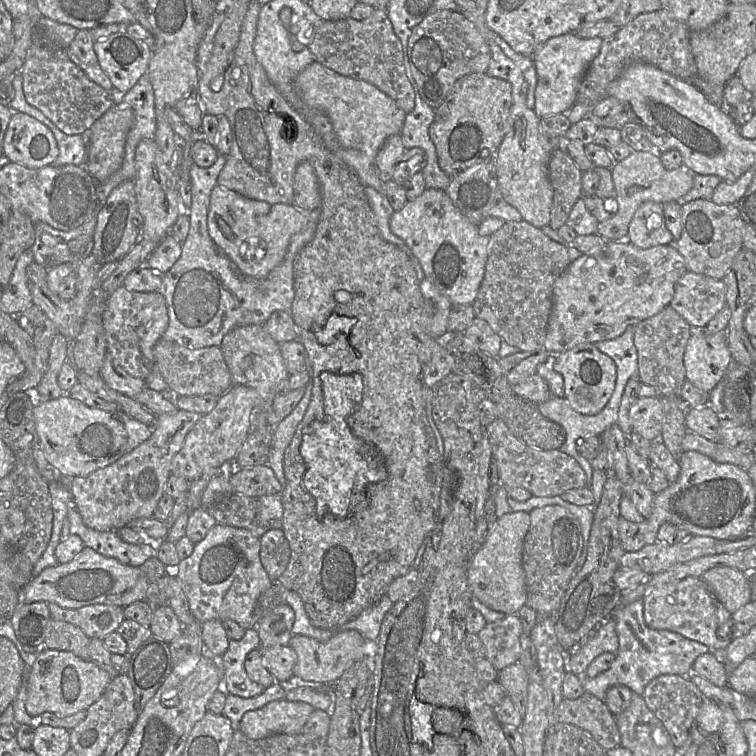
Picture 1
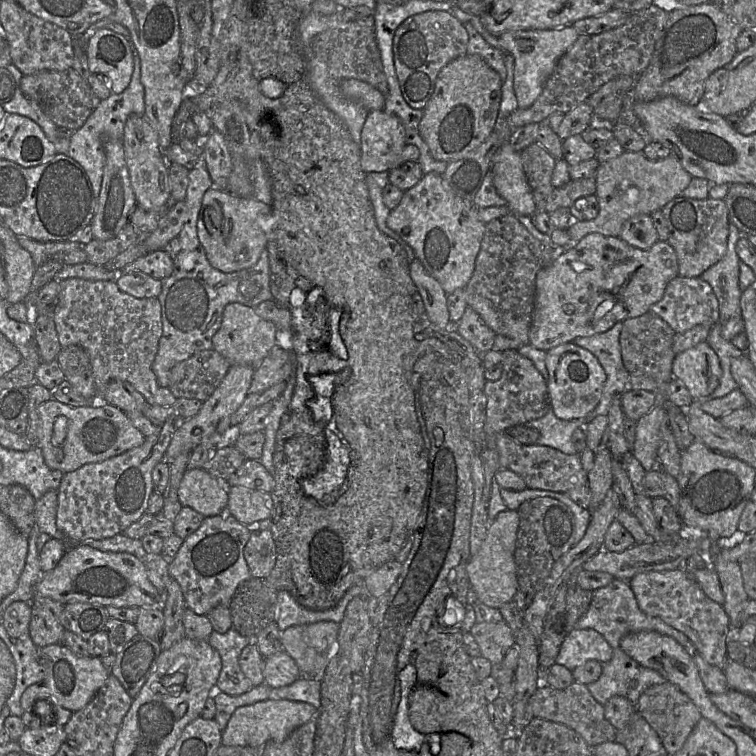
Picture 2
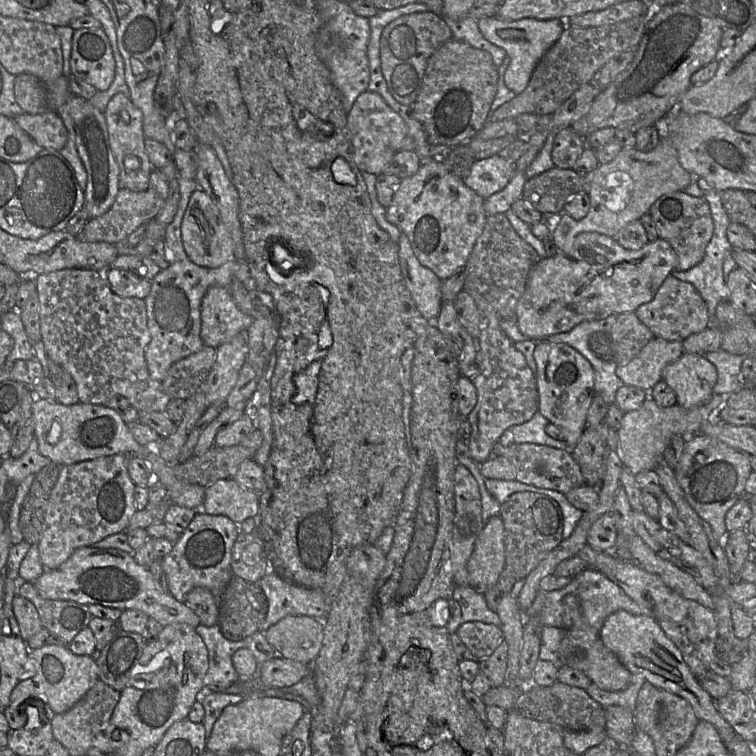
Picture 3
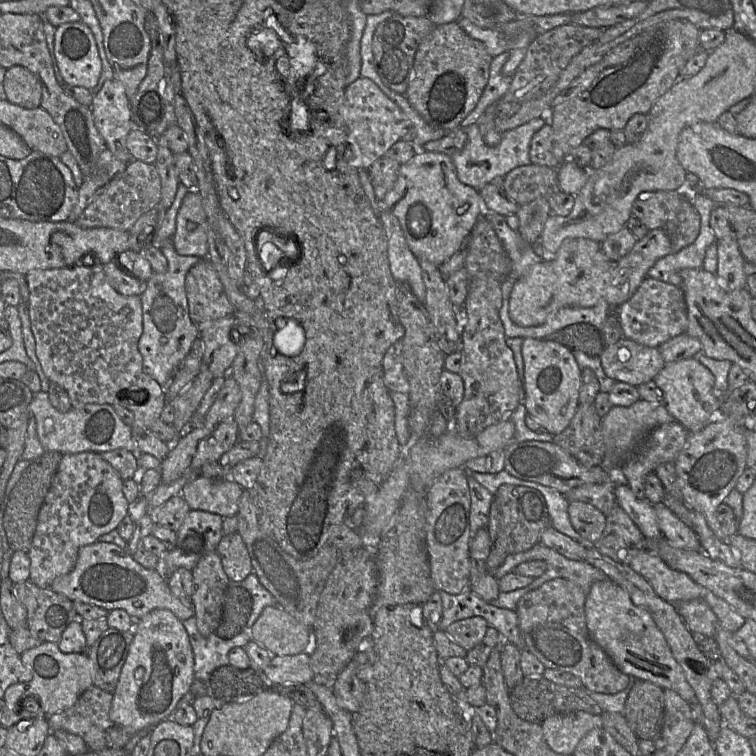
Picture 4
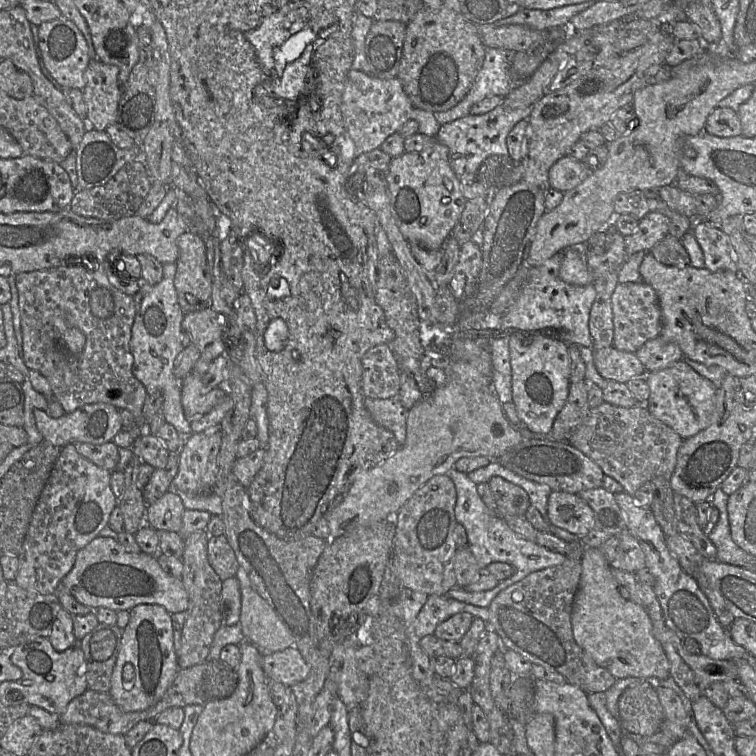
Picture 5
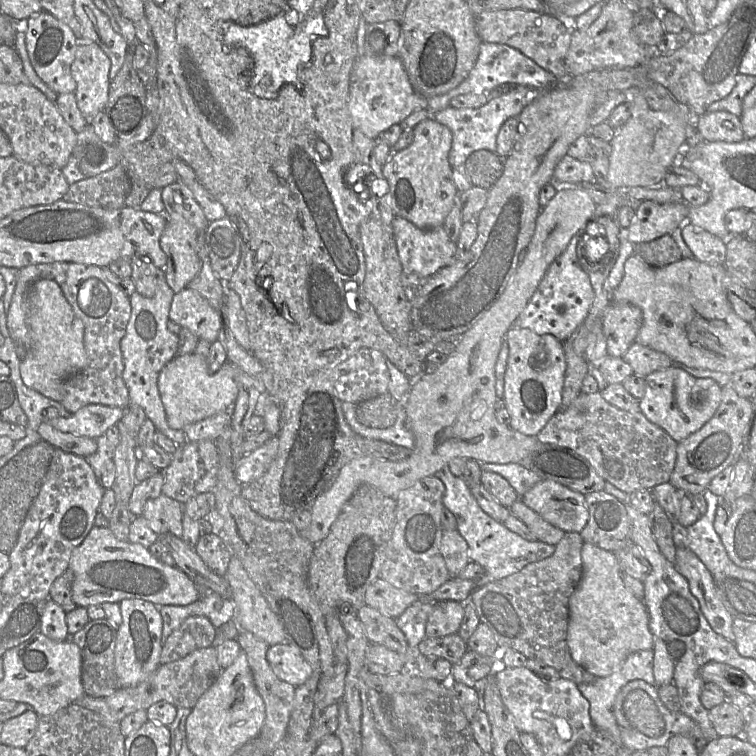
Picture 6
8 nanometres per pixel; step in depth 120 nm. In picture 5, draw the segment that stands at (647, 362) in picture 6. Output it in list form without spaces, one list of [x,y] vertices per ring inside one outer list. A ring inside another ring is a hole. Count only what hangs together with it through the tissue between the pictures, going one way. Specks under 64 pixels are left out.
[[[660,337],[645,342],[635,354],[648,373],[666,368],[685,357],[676,343]]]

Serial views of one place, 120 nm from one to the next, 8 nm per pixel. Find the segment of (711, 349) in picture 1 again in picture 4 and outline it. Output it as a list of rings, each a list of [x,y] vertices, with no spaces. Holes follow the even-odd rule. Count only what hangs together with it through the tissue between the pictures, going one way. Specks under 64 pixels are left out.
[[[695,357],[666,364],[653,380],[663,393],[662,404],[689,432],[703,428],[719,415],[720,395],[714,390],[715,377]]]

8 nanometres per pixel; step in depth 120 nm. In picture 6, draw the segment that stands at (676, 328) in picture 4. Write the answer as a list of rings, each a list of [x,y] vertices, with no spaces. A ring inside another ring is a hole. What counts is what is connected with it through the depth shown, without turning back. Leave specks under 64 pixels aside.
[[[611,302],[601,322],[607,341],[607,355],[622,357],[635,343],[643,323],[642,310],[629,303]]]

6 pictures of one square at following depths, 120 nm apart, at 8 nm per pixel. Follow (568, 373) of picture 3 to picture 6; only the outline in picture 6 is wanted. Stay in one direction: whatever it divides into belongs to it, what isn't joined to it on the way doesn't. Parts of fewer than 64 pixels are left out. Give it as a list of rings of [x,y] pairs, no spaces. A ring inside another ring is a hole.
[[[510,328],[505,335],[509,346],[504,378],[503,401],[510,414],[509,427],[536,436],[561,409],[566,371],[564,342],[551,334],[536,334],[526,328]]]

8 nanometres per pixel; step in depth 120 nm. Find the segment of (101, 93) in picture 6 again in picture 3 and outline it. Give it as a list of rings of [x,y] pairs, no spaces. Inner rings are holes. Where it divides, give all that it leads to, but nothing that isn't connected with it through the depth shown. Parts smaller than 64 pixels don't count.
[[[116,93],[102,112],[108,131],[110,148],[119,166],[122,187],[142,192],[148,188],[151,172],[155,169],[145,150],[142,112],[134,106],[129,96]]]

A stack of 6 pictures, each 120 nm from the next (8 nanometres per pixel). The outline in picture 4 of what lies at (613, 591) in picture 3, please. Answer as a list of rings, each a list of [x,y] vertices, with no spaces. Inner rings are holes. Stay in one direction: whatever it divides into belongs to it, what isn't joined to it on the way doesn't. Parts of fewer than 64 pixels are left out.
[[[540,543],[525,552],[508,555],[503,564],[495,570],[493,576],[498,580],[513,572],[520,563],[535,560],[544,561],[547,564],[547,569],[541,576],[535,578],[530,585],[522,588],[524,590],[528,587],[528,592],[547,581],[563,578],[581,587],[587,595],[593,583],[607,579],[602,571],[585,561],[568,559]]]

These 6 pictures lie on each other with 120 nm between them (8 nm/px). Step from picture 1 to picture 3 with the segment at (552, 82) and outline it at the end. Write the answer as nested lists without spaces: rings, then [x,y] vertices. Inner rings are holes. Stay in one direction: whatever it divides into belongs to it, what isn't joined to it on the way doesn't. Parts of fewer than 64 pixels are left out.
[[[483,17],[478,19],[478,27],[482,35],[492,44],[505,50],[510,63],[504,74],[507,88],[516,94],[523,92],[532,73],[547,50],[560,38],[566,25],[560,19],[538,20],[523,18],[506,21],[497,17]]]

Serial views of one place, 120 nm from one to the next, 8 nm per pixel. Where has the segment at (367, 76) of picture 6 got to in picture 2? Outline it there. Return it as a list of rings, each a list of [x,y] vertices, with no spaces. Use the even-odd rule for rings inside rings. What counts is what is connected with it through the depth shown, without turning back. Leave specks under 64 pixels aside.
[[[385,110],[369,111],[361,132],[360,159],[366,173],[388,172],[400,164],[405,130],[400,118]]]

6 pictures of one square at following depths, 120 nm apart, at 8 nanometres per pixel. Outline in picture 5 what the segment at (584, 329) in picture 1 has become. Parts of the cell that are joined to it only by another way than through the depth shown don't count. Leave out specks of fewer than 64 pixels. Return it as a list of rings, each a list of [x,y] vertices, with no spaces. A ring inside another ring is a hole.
[[[650,212],[639,220],[637,229],[625,237],[626,258],[649,250],[669,234],[669,219],[662,213]],[[574,245],[564,250],[563,253],[559,278],[572,285],[593,285],[593,274],[587,265],[587,245]]]

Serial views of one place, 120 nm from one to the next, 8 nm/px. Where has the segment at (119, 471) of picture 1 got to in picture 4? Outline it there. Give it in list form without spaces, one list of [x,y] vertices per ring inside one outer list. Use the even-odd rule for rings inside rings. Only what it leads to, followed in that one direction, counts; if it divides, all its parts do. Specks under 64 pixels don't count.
[[[80,452],[62,455],[40,509],[32,544],[27,552],[30,559],[29,581],[40,588],[49,588],[57,577],[69,573],[74,568],[78,551],[82,546],[92,544],[99,536],[117,529],[120,522],[128,516],[130,505],[123,494],[122,486],[123,480],[99,453]]]

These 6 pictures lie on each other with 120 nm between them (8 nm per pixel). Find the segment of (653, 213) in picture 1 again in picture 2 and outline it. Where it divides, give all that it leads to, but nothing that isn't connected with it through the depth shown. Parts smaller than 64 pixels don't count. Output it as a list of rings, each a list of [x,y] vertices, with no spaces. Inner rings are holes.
[[[638,214],[629,218],[623,224],[619,237],[639,249],[648,249],[659,241],[651,214]]]

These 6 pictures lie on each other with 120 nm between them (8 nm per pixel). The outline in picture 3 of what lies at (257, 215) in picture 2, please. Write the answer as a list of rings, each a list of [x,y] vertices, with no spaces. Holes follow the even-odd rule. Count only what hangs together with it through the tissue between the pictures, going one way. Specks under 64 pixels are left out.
[[[198,187],[191,195],[181,223],[182,242],[188,257],[207,268],[217,268],[234,259],[234,243],[212,198]]]

